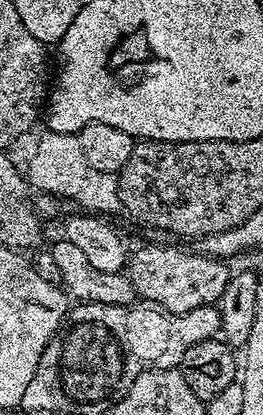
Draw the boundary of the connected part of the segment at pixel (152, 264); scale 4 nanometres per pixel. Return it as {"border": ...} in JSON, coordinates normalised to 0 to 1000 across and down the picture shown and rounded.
{"border":[[[555,588],[513,607],[506,600],[487,627],[487,663],[513,706],[555,720],[544,725],[681,761],[840,725],[882,663],[882,646],[859,636],[871,634],[856,624],[776,617],[738,602],[703,607],[646,588]]]}

